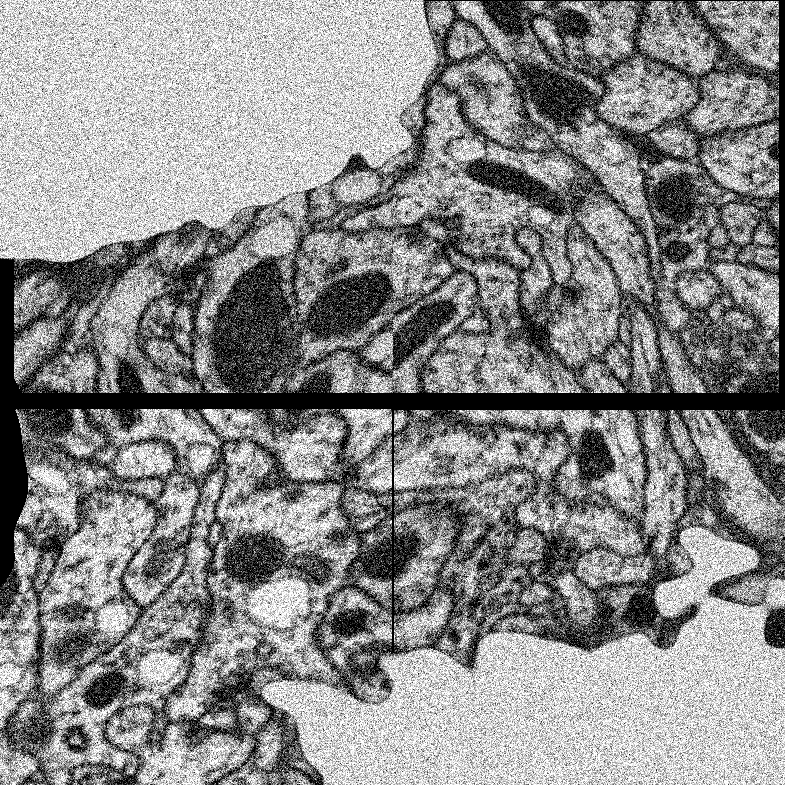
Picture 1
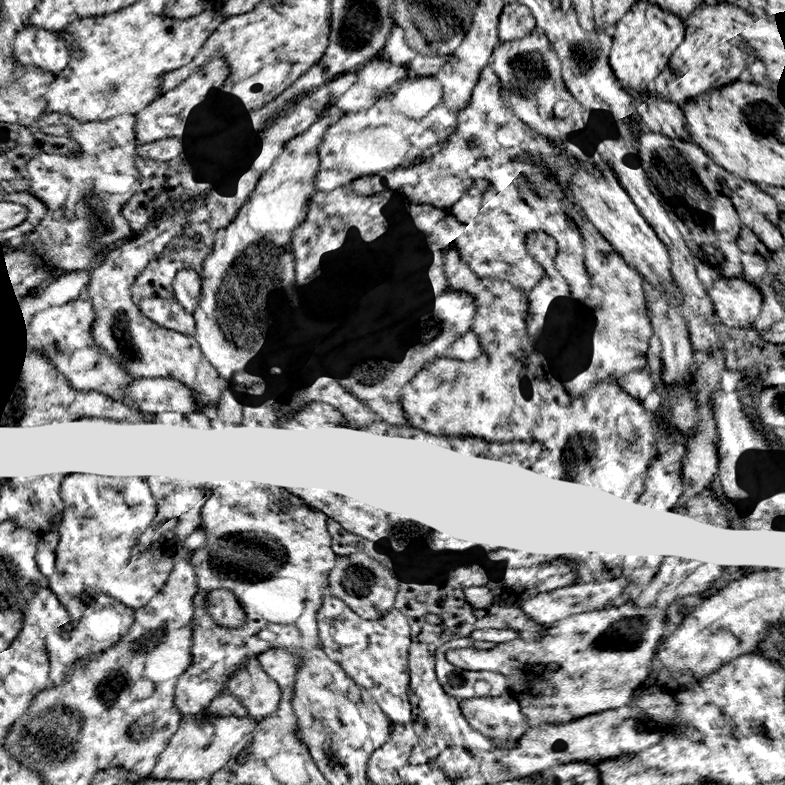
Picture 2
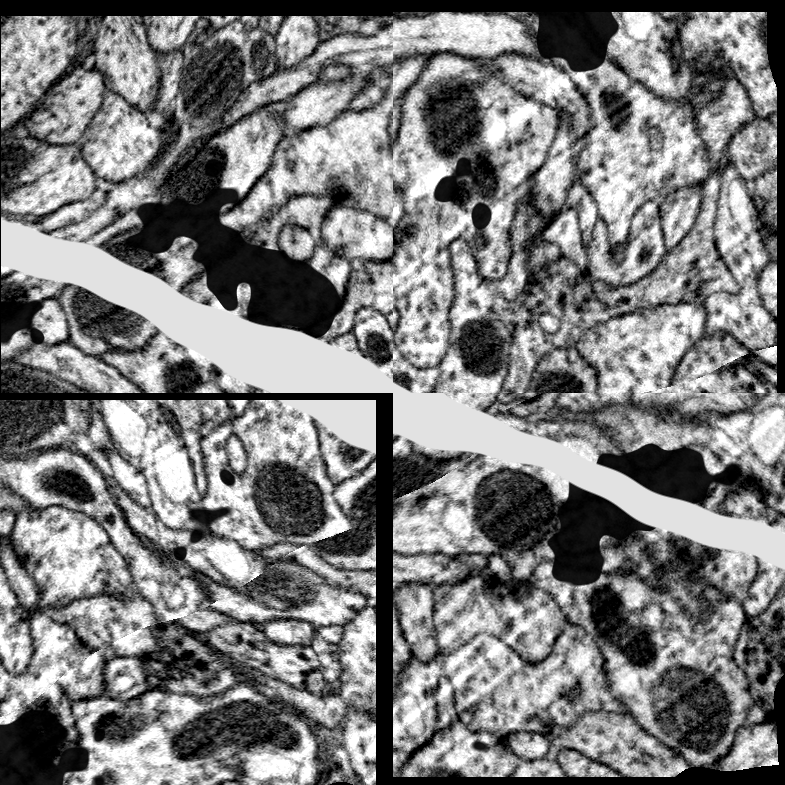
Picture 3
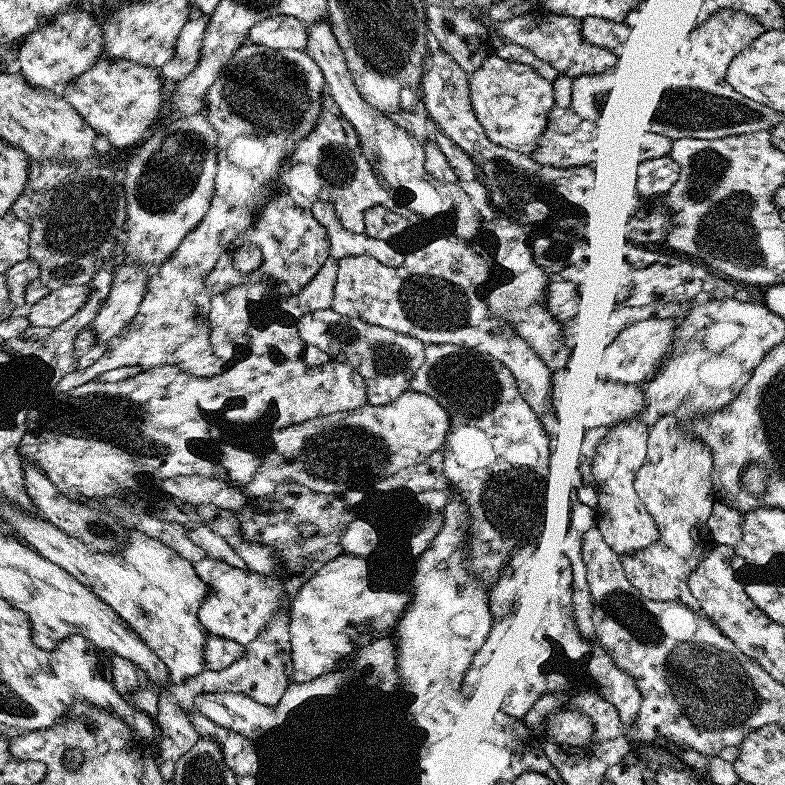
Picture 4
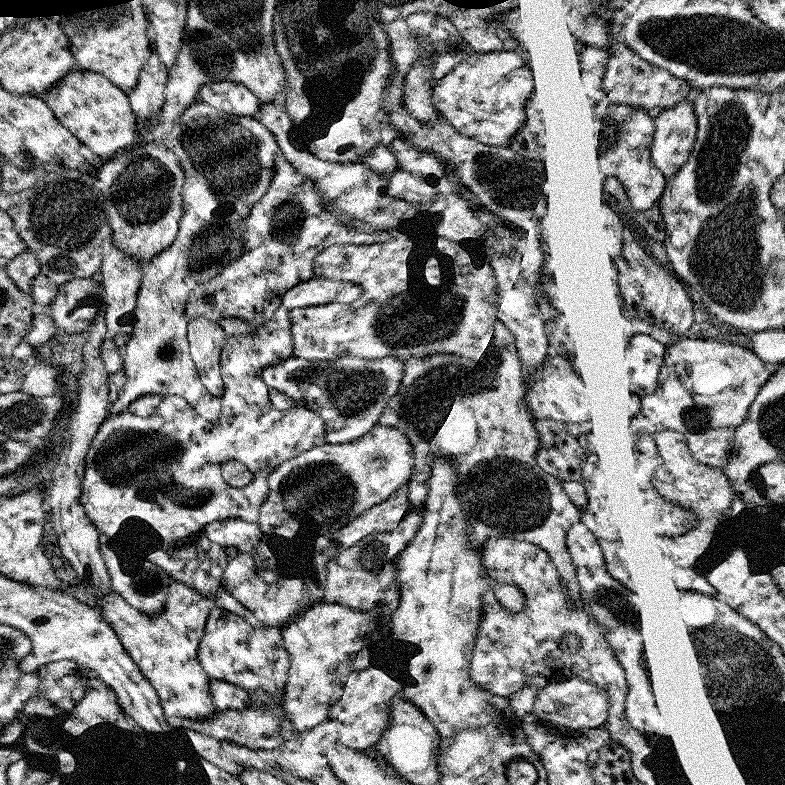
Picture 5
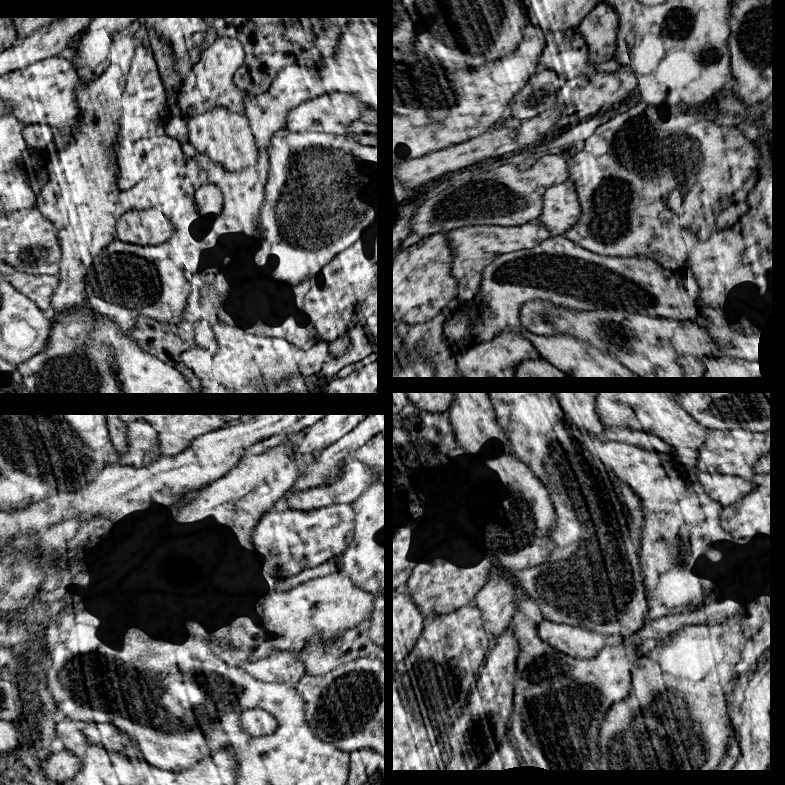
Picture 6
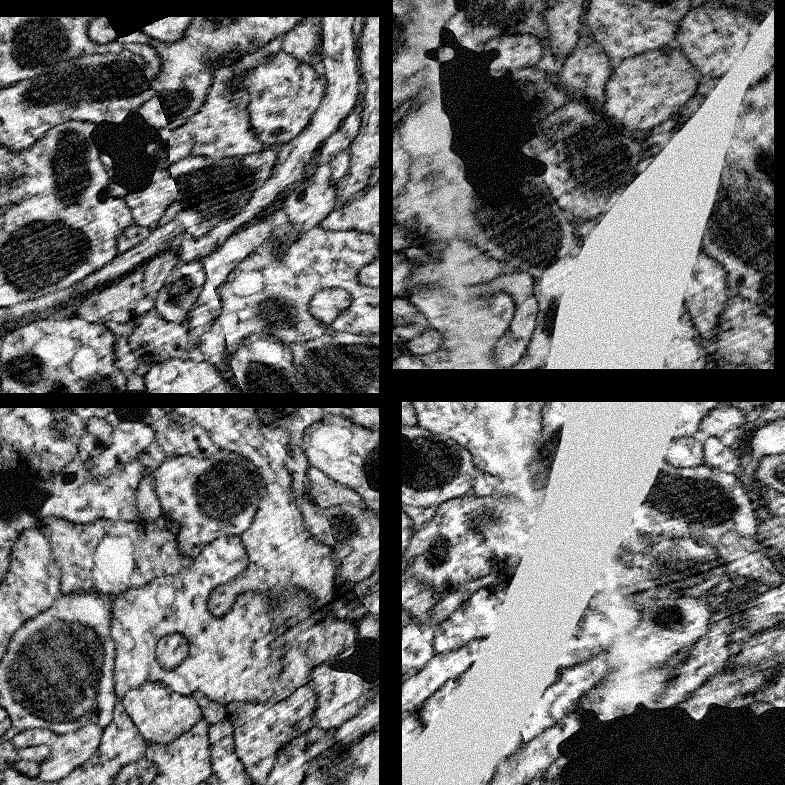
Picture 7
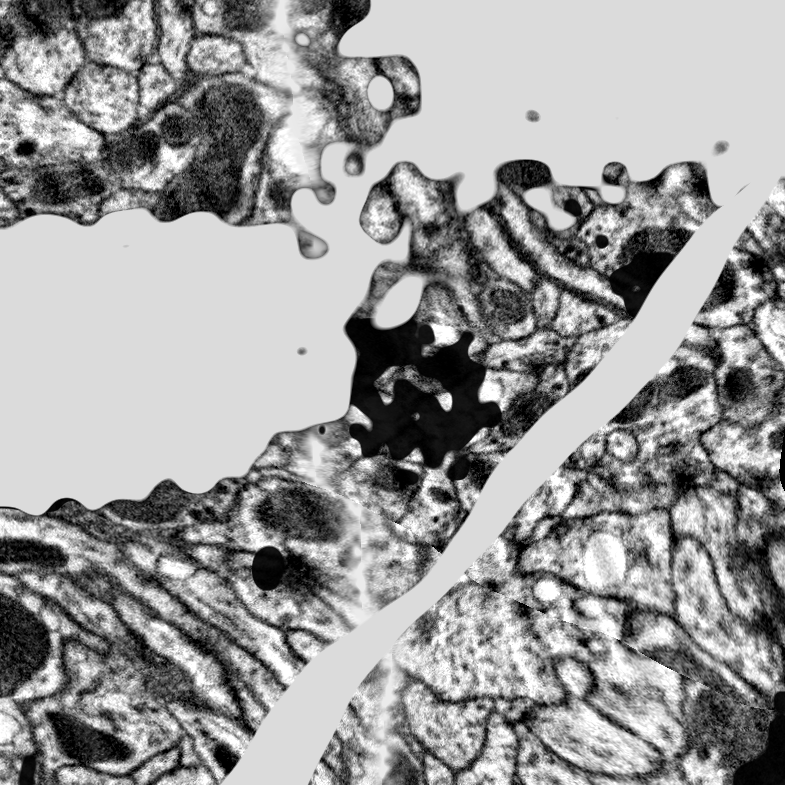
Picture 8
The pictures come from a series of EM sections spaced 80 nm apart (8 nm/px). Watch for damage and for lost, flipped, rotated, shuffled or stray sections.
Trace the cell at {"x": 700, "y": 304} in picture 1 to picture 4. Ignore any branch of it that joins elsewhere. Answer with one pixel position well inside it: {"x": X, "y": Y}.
{"x": 63, "y": 304}

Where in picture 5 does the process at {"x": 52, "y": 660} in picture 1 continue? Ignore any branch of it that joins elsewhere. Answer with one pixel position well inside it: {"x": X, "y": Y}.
{"x": 677, "y": 564}

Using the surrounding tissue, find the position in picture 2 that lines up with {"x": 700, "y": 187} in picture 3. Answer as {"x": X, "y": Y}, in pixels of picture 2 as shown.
{"x": 512, "y": 732}

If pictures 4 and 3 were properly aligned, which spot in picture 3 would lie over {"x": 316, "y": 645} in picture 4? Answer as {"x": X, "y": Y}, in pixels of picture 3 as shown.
{"x": 666, "y": 327}

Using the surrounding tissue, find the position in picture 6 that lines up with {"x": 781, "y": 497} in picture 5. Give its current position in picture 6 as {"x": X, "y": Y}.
{"x": 365, "y": 370}

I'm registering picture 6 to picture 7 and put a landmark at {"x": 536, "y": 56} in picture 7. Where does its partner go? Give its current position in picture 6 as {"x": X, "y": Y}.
{"x": 538, "y": 622}

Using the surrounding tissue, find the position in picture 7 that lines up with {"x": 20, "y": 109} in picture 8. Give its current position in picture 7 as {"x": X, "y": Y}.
{"x": 767, "y": 112}

